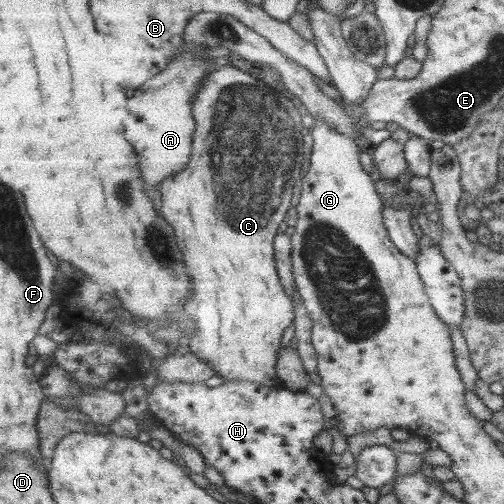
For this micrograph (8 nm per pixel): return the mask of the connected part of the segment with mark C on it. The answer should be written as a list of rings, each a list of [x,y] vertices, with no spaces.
[[[224,65],[214,68],[201,81],[194,110],[198,126],[193,158],[185,170],[173,174],[160,188],[162,213],[176,228],[188,270],[194,278],[196,294],[186,304],[186,312],[198,325],[190,343],[191,352],[208,363],[224,382],[279,385],[276,357],[282,346],[282,334],[293,324],[295,316],[292,300],[277,273],[273,240],[302,179],[301,107],[292,97],[282,94],[278,88],[273,89],[256,75]]]

